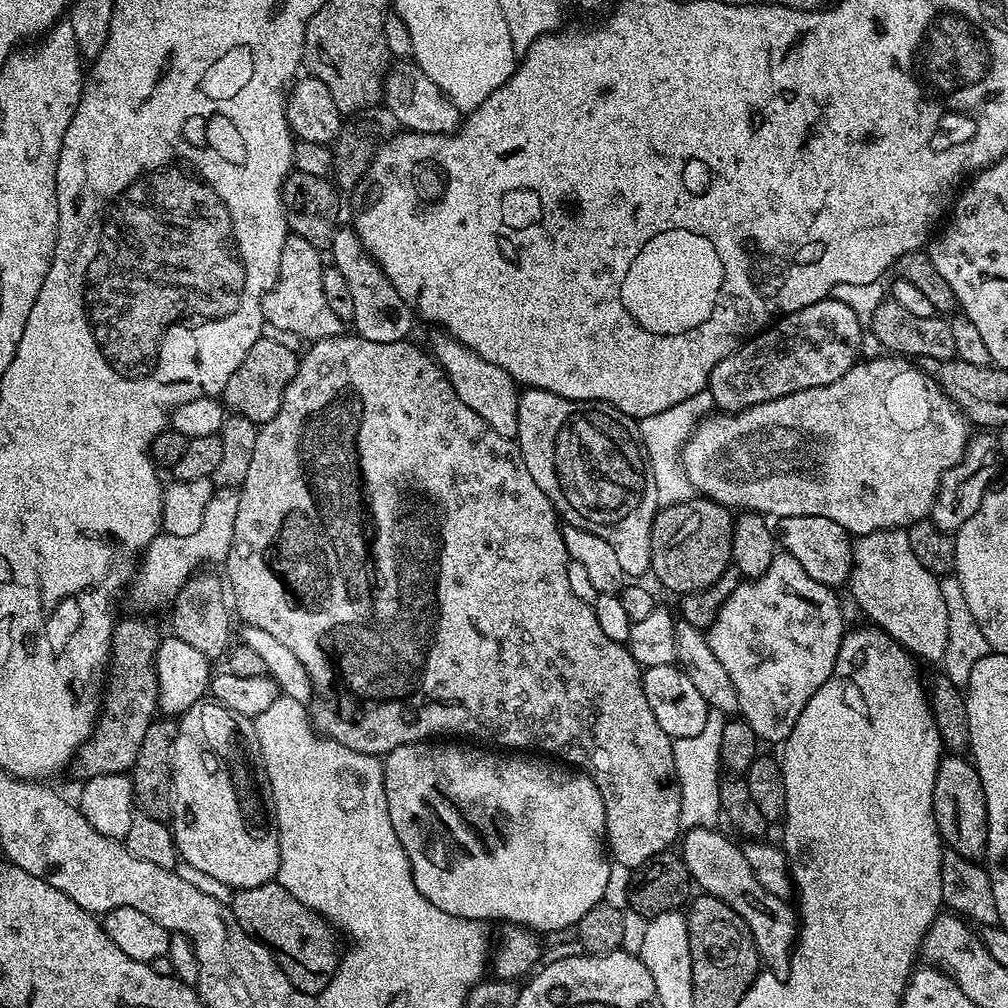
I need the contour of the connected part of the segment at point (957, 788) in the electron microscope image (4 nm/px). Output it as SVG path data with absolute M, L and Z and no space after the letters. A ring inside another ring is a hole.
M948 754L941 759L934 778L932 813L941 841L951 851L974 861L979 861L985 855L988 846L986 794L982 790L982 778L978 778L978 770L971 759L960 754Z

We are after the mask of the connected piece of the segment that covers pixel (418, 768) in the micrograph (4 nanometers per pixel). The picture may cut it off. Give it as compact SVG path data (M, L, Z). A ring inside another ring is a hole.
M421 742L407 744L398 746L398 750L389 752L382 760L390 826L394 826L394 834L398 834L398 842L406 850L406 858L412 871L412 881L418 888L418 894L422 894L422 898L426 898L426 902L438 906L438 910L442 910L446 914L461 916L467 920L485 922L500 920L499 922L518 924L533 929L540 934L556 932L559 928L571 929L582 918L582 914L586 914L588 908L592 908L604 900L606 882L609 881L611 863L609 853L606 851L606 837L604 835L606 810L598 786L591 776L583 771L569 770L551 759L541 758L536 754L513 754L508 750L495 752L485 750L480 746L463 748L460 744L463 743Z

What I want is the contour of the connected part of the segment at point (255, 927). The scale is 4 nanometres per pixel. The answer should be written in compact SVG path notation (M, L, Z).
M278 882L233 891L230 907L234 918L238 918L238 926L270 950L293 986L307 996L319 997L334 978L342 955L342 948L332 937L332 925L324 917L302 906L302 902L298 902L298 898L294 898L294 894Z

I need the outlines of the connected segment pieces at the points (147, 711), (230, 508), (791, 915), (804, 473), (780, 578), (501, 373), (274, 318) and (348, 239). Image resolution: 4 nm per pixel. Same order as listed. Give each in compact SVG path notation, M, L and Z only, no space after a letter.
M148 618L140 619L144 620L115 621L112 629L110 679L102 696L96 729L92 731L91 738L76 751L70 765L70 772L80 776L79 778L127 773L138 758L138 749L142 746L146 726L150 726L153 720L157 719L160 695L156 652L160 649L162 632L159 632Z
M239 487L221 488L213 491L209 505L206 506L206 518L202 518L202 526L198 531L185 536L161 534L154 537L150 546L139 561L136 574L132 577L130 593L132 604L141 608L141 613L148 614L151 608L171 605L182 586L197 570L205 566L223 565L230 554L230 546L234 538L234 518L238 518Z
M690 828L683 833L678 852L690 870L693 885L701 893L717 896L722 902L726 902L726 906L730 906L730 910L734 910L742 918L742 922L746 922L763 967L777 974L787 973L798 935L797 913L789 901L770 894L769 890L762 887L741 847L716 828Z
M880 354L877 360L872 360L869 364L864 362L858 362L850 370L846 370L846 374L842 374L842 378L838 378L838 382L830 382L826 386L814 386L810 390L798 390L794 394L786 394L782 398L777 400L771 400L770 402L762 402L758 406L750 406L744 408L741 412L730 412L727 414L709 414L696 425L694 431L690 434L690 438L684 443L684 449L680 452L680 463L684 466L684 473L687 474L688 480L692 483L693 489L701 497L707 497L709 500L714 500L719 504L727 504L729 508L733 510L747 510L750 512L759 512L768 518L779 518L784 516L796 516L796 515L821 515L823 518L830 518L831 521L836 522L839 526L842 526L845 531L851 534L853 537L859 538L870 534L871 532L881 532L887 528L902 528L907 529L909 526L917 524L919 520L925 519L932 511L932 503L936 497L937 490L940 489L940 480L946 474L946 470L950 470L950 466L957 464L964 456L965 450L968 449L968 441L970 439L970 421L964 417L964 413L956 407L955 402L947 396L940 387L931 380L928 375L920 369L919 363L913 362L911 359L903 356L897 356L895 354Z
M781 551L770 562L770 566L766 566L764 574L749 579L747 582L742 582L737 586L734 594L730 594L730 598L726 598L726 602L722 602L722 610L718 610L715 622L707 628L706 635L710 650L714 650L714 658L718 658L718 662L722 662L726 674L730 674L731 680L734 681L734 690L738 690L739 715L744 722L749 724L756 737L761 741L769 740L770 743L776 744L776 746L783 745L794 730L794 722L798 722L798 714L802 714L806 702L810 702L810 698L814 698L814 690L818 690L818 686L822 686L822 682L826 682L826 678L830 678L830 674L834 670L834 662L838 658L840 643L844 640L846 631L844 612L840 609L840 600L835 594L837 593L831 587L808 577L806 570L802 568L797 558L792 557L786 551Z
M436 330L433 333L427 347L430 349L432 359L446 374L454 394L458 394L458 398L462 398L462 402L466 402L466 406L470 406L470 410L474 410L474 414L478 414L478 418L482 418L486 426L490 426L490 430L509 438L515 437L520 401L516 381L510 374L506 374L506 370L502 370L502 366L494 366L494 362L486 362L486 358L474 354L474 350L464 348L447 332Z
M288 235L282 246L276 285L262 298L264 322L296 334L301 342L343 336L346 332L345 321L340 320L334 310L330 310L326 294L322 294L322 274L326 264L320 261L320 256L321 249L310 246L306 238Z
M337 227L332 247L330 249L331 267L337 268L346 278L354 302L354 314L350 321L351 327L354 326L355 335L366 338L370 342L398 342L408 340L408 331L412 328L414 321L413 309L394 290L390 278L378 266L378 262L373 258L366 246L360 241L360 235L355 227Z

